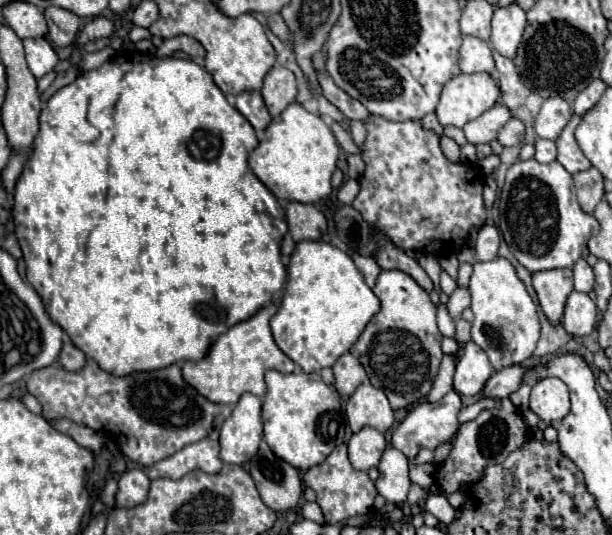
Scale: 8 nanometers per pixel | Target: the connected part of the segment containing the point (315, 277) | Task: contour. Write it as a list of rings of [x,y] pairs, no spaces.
[[[298,242],[290,264],[282,304],[270,320],[278,348],[304,372],[320,372],[352,348],[368,320],[380,310],[380,300],[366,286],[352,258],[328,242]]]

